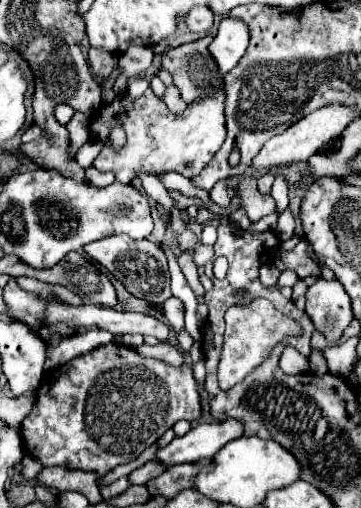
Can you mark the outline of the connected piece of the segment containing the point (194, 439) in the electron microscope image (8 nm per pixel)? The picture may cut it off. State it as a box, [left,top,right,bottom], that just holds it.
[156,420,242,466]

